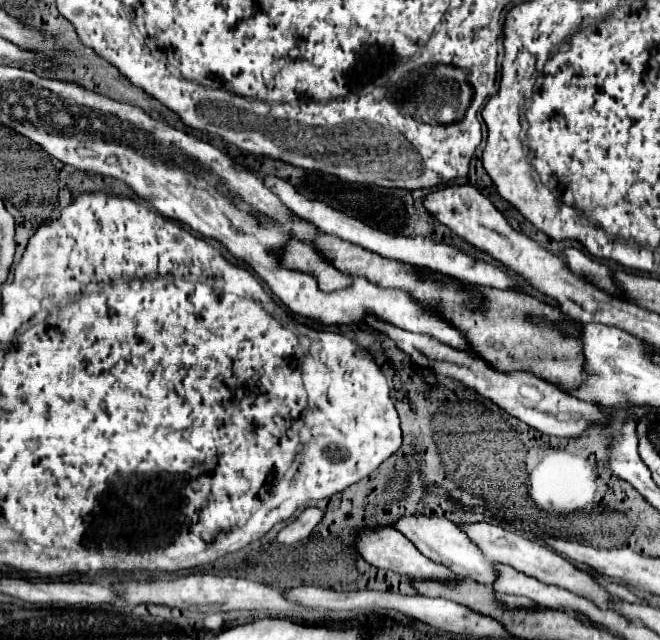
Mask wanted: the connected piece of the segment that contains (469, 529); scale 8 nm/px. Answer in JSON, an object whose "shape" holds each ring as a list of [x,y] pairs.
{"shape":[[[478,521],[478,523],[456,523],[458,529],[462,529],[470,541],[484,553],[484,557],[488,557],[490,561],[494,563],[504,563],[504,565],[510,565],[514,569],[518,569],[520,573],[524,575],[530,575],[530,577],[536,577],[538,581],[542,583],[550,583],[550,585],[556,585],[556,587],[562,587],[562,589],[568,589],[576,595],[582,595],[586,599],[590,599],[594,605],[602,605],[604,609],[612,609],[612,597],[610,593],[606,593],[604,589],[600,589],[594,579],[576,569],[568,559],[560,557],[556,551],[540,545],[538,541],[532,541],[528,537],[524,537],[522,533],[514,533],[514,531],[508,531],[508,529],[502,529],[500,525],[494,525],[494,523],[488,523],[488,521]]]}

